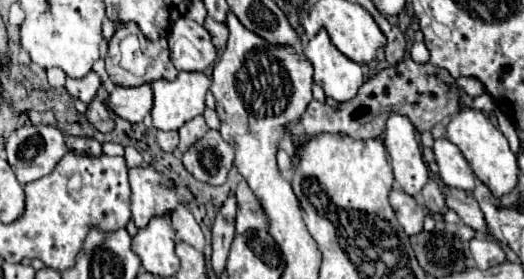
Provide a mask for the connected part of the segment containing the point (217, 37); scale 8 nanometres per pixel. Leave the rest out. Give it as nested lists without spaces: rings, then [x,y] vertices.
[[[209,16],[205,18],[205,30],[211,34],[211,40],[215,44],[217,50],[225,48],[225,42],[227,42],[227,36],[229,36],[229,30],[225,28],[225,24],[217,24],[215,20],[209,20]]]

